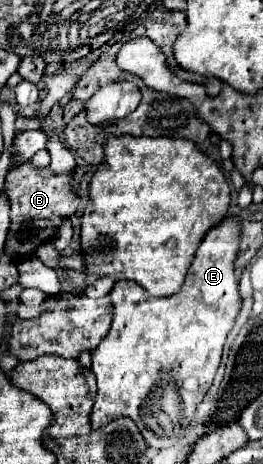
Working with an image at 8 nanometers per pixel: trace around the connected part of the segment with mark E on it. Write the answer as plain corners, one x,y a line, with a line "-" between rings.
236,214
222,218
220,224
212,226
194,254
182,290
174,296
150,296
140,284
128,280
120,280
114,284
108,294
114,314
112,326
106,338
92,352
92,372
98,380
98,394
90,414
92,428
100,428
112,418
124,414
138,422
140,432
152,448
168,448
184,436
186,428
194,418
196,406
202,402
206,390
212,386
214,374
220,366
226,336
232,330
242,308
238,278
234,274
234,260
238,256
240,234
242,222

